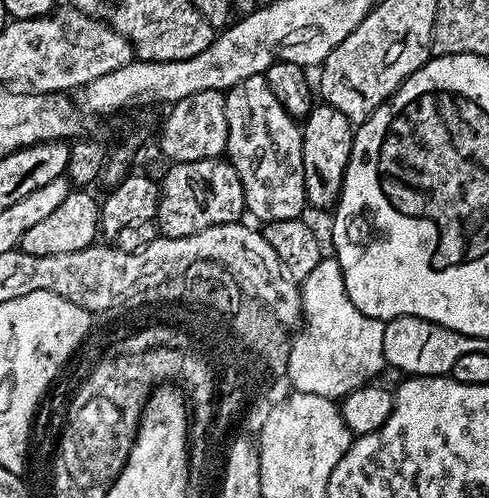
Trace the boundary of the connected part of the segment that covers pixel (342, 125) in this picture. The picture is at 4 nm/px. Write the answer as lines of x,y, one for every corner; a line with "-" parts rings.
320,102
302,120
302,166
305,168
305,194
313,208
331,209
340,198
344,171
350,162
354,124
334,110
334,106

